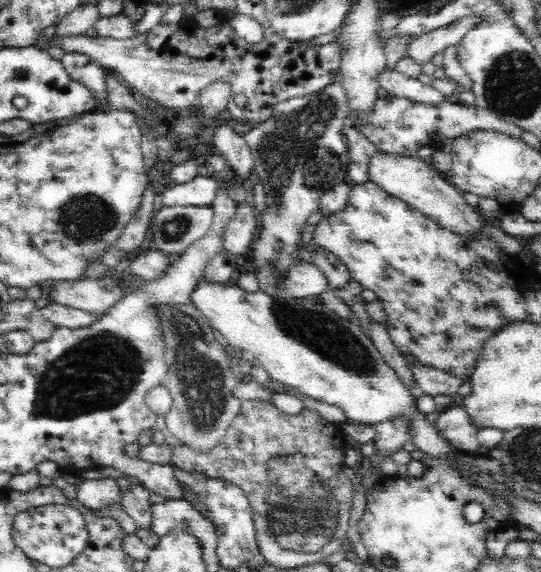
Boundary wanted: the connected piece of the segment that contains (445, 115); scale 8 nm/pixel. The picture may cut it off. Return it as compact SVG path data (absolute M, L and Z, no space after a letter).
M388 95L378 98L373 114L369 117L369 126L365 129L367 137L380 151L396 156L415 157L416 151L425 145L438 145L445 139L456 139L475 131L495 131L506 136L520 138L523 129L508 123L506 119L496 117L486 110L478 109L475 104L444 102L438 107L417 104L405 97Z

